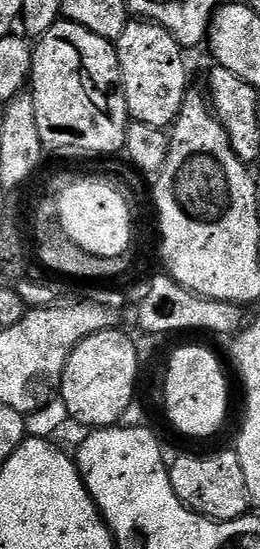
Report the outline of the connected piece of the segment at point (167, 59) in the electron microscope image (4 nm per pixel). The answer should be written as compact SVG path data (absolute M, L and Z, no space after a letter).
M134 18L129 21L116 41L120 70L122 71L122 89L126 95L126 108L131 121L148 122L148 126L166 130L178 119L185 98L186 60L184 49L166 28L152 20Z

